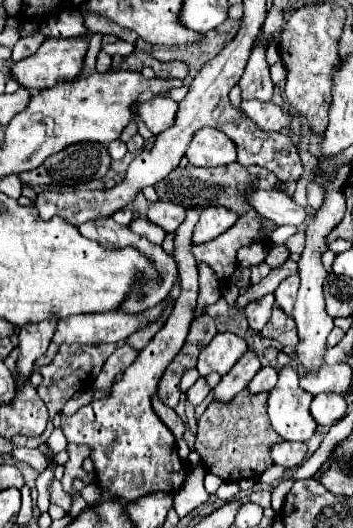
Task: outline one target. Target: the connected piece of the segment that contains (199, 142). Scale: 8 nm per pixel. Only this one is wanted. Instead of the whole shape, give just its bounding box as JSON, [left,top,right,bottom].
[185,127,237,167]

